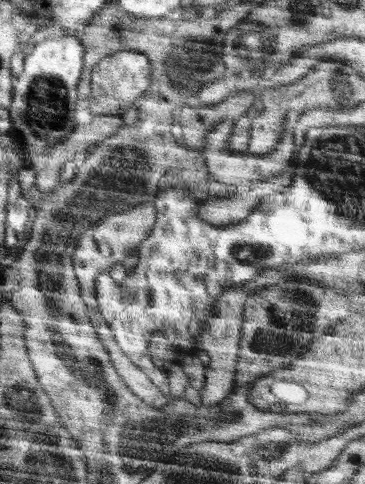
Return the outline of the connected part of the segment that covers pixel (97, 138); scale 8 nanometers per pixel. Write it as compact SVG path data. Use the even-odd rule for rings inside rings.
M98 115L89 123L78 124L71 135L51 147L45 158L45 165L38 171L34 191L41 191L43 197L53 193L62 183L59 173L69 161L77 166L85 161L93 150L103 140L110 138L123 125L120 115Z

